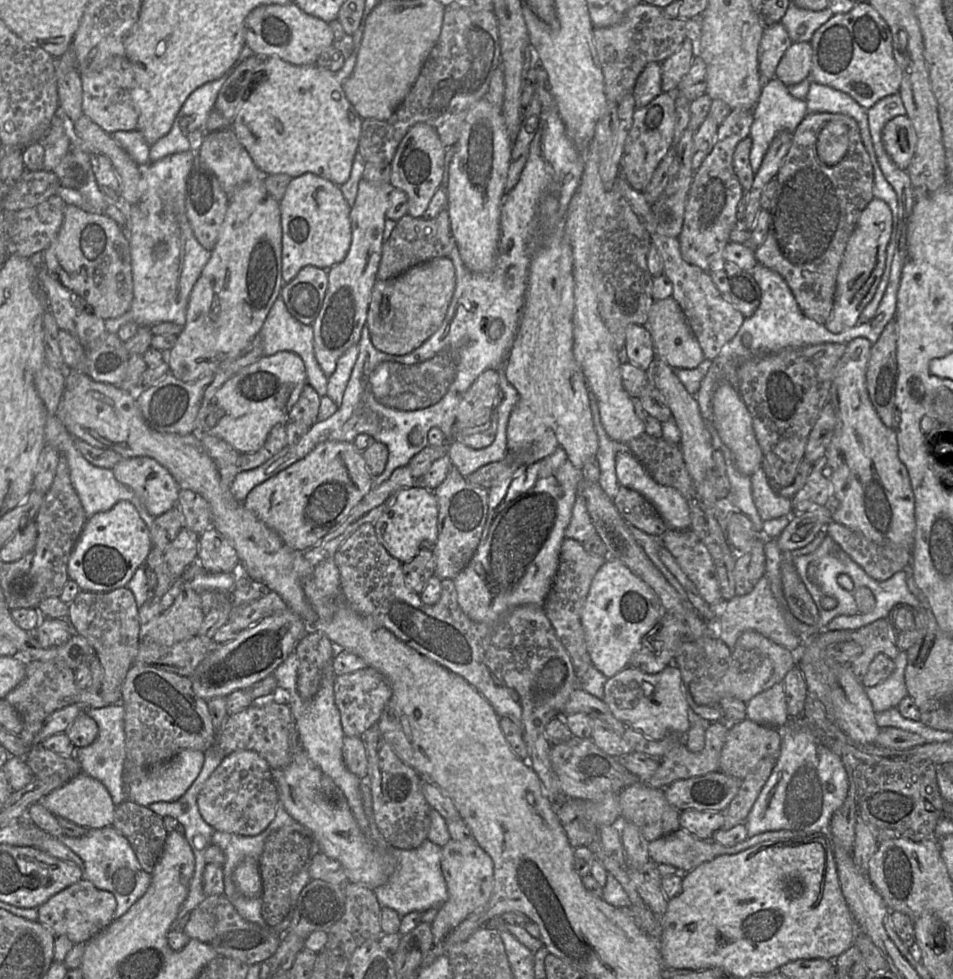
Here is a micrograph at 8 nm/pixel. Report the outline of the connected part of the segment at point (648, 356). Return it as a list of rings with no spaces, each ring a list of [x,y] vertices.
[[[630,324],[625,330],[625,335],[624,360],[647,371],[655,358],[654,344],[648,328]]]

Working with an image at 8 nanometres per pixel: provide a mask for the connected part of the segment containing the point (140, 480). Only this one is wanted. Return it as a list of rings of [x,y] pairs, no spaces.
[[[150,457],[124,458],[112,469],[118,482],[128,487],[154,517],[178,504],[181,488],[171,473]]]

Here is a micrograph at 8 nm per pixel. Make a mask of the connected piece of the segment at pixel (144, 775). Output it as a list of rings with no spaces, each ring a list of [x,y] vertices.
[[[186,749],[167,763],[153,769],[143,769],[125,761],[124,784],[127,798],[136,804],[150,806],[155,802],[175,802],[181,798],[193,784],[201,772],[205,761],[205,753]]]

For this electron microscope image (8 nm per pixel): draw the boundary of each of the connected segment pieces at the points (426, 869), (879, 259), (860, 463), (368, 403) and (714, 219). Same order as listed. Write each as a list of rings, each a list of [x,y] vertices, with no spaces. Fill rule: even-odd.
[[[364,777],[360,791],[363,800],[364,812],[369,820],[370,839],[379,847],[386,848],[396,858],[396,867],[389,880],[373,891],[381,907],[395,910],[401,917],[418,911],[424,913],[429,908],[440,906],[447,900],[448,892],[441,869],[442,848],[429,839],[417,848],[411,850],[397,849],[389,845],[373,821],[372,794],[369,777]]]
[[[874,197],[862,211],[842,257],[836,281],[834,306],[829,320],[824,324],[830,332],[837,334],[857,325],[860,314],[872,300],[880,283],[891,233],[891,210],[883,200]]]
[[[857,337],[847,344],[830,389],[829,401],[836,411],[836,426],[825,454],[828,464],[826,475],[832,483],[831,520],[861,533],[879,545],[909,543],[913,552],[916,520],[910,477],[898,456],[897,433],[881,421],[867,390],[866,371],[872,345],[864,337]]]
[[[542,110],[538,130],[530,144],[528,159],[520,179],[505,195],[501,206],[501,236],[494,268],[485,273],[470,271],[464,265],[458,247],[453,246],[448,257],[455,268],[456,285],[447,313],[439,328],[418,348],[399,356],[377,350],[372,344],[369,328],[365,324],[357,344],[359,353],[337,411],[324,421],[316,421],[297,443],[287,444],[262,465],[251,470],[240,471],[230,488],[233,497],[243,502],[254,487],[304,458],[318,444],[325,441],[353,442],[357,435],[366,433],[375,441],[385,444],[388,449],[388,460],[383,473],[374,477],[375,484],[380,484],[389,479],[394,470],[407,466],[411,458],[428,445],[428,431],[432,427],[438,427],[445,438],[450,439],[458,406],[468,388],[486,369],[498,369],[503,366],[512,348],[525,302],[531,258],[540,242],[538,215],[540,200],[545,193],[556,196],[559,202],[558,214],[565,217],[570,200],[580,185],[583,172],[584,158],[567,136],[558,113]],[[496,319],[503,322],[503,331],[498,338],[494,339],[490,337],[487,329],[488,325]],[[415,431],[420,431],[422,435],[422,440],[417,445],[411,444],[408,440],[409,434]]]
[[[735,109],[718,126],[718,135],[710,154],[694,172],[688,193],[684,224],[679,236],[683,259],[710,273],[719,270],[725,259],[723,252],[730,242],[730,233],[738,224],[737,207],[742,186],[734,172],[733,154],[737,144],[749,136],[754,117],[752,109]]]

